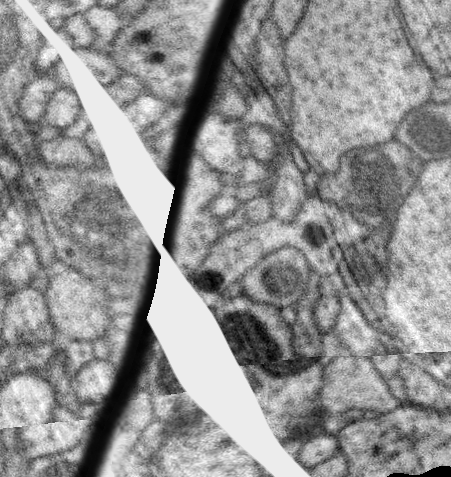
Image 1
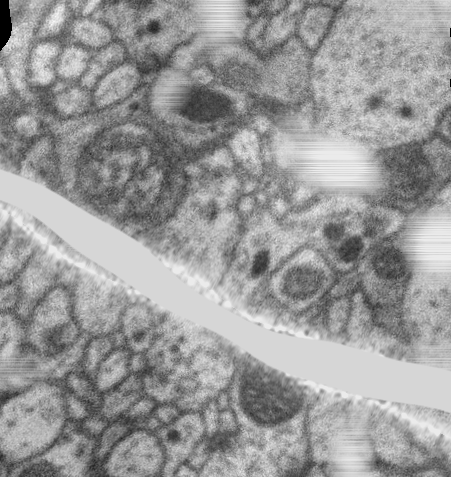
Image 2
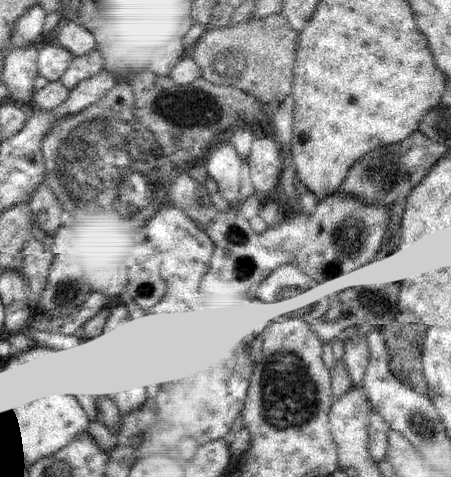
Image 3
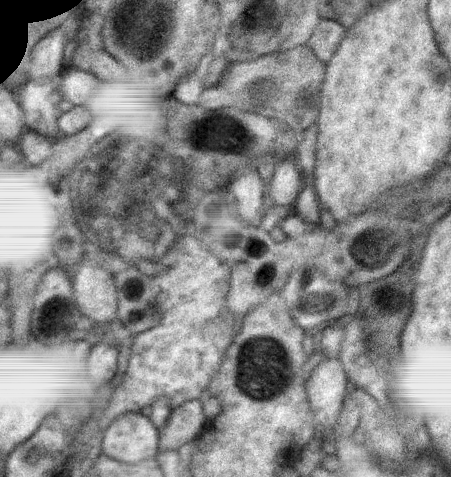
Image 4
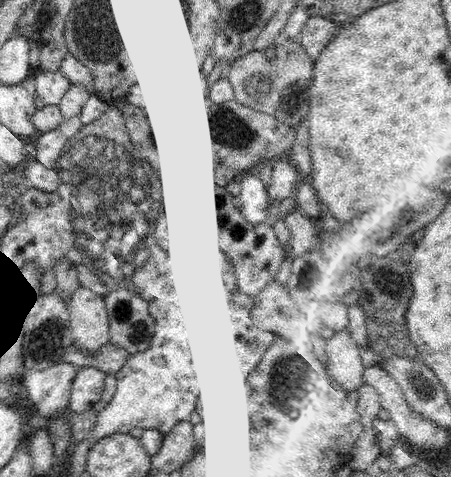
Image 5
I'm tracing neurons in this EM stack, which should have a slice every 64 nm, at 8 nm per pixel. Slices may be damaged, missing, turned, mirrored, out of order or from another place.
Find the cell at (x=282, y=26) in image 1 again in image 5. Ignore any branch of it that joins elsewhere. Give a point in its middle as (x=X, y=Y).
(x=317, y=32)

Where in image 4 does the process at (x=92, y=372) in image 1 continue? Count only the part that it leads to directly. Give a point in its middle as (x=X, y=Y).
(x=103, y=364)

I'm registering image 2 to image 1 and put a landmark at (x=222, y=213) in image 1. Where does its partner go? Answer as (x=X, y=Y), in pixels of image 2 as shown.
(x=244, y=214)

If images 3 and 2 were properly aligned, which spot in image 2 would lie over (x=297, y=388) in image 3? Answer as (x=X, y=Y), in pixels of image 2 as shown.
(x=278, y=386)

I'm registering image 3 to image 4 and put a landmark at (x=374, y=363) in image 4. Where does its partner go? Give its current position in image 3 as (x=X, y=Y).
(x=398, y=391)

